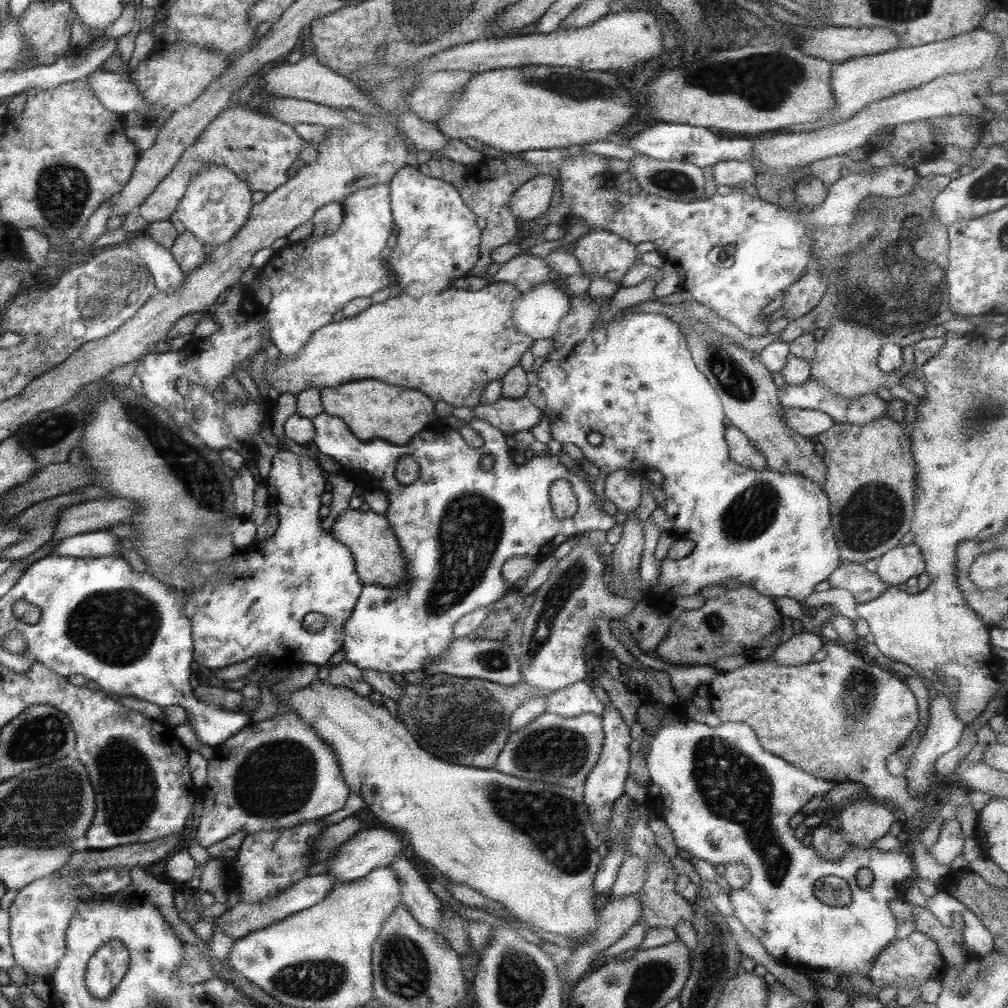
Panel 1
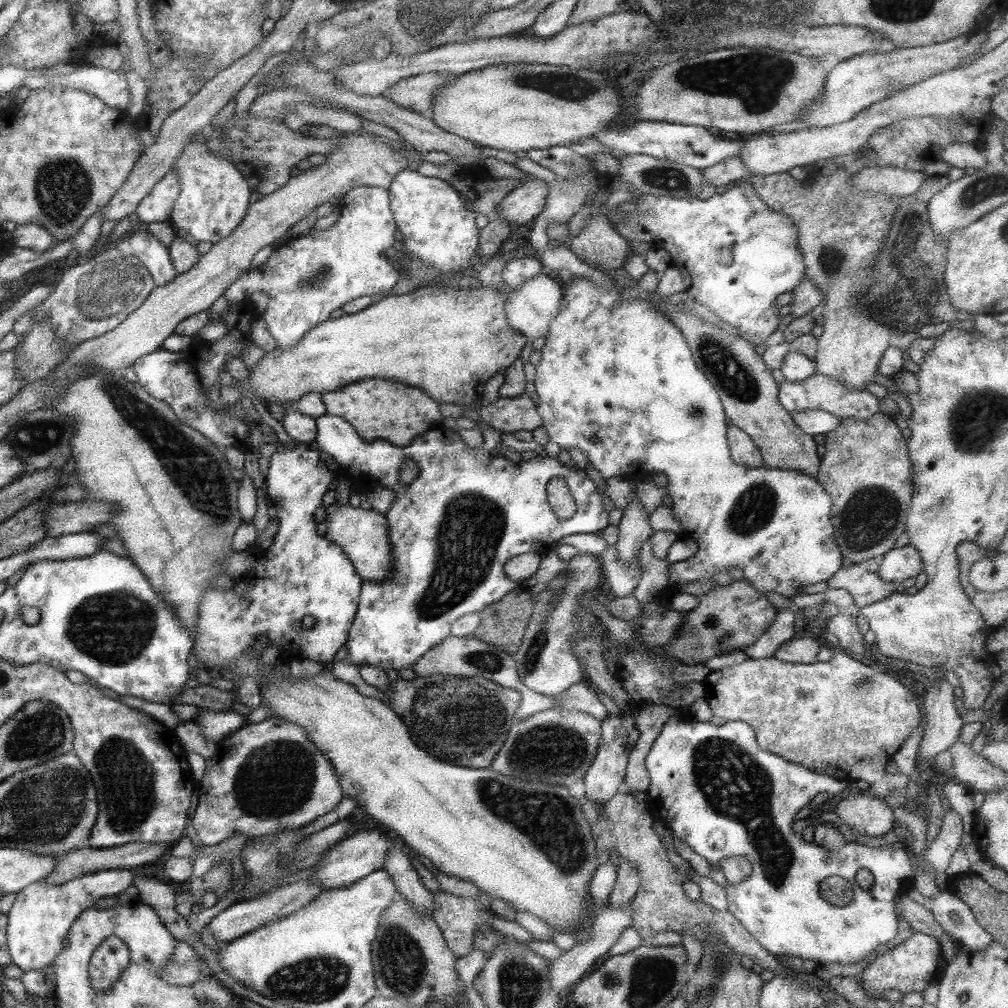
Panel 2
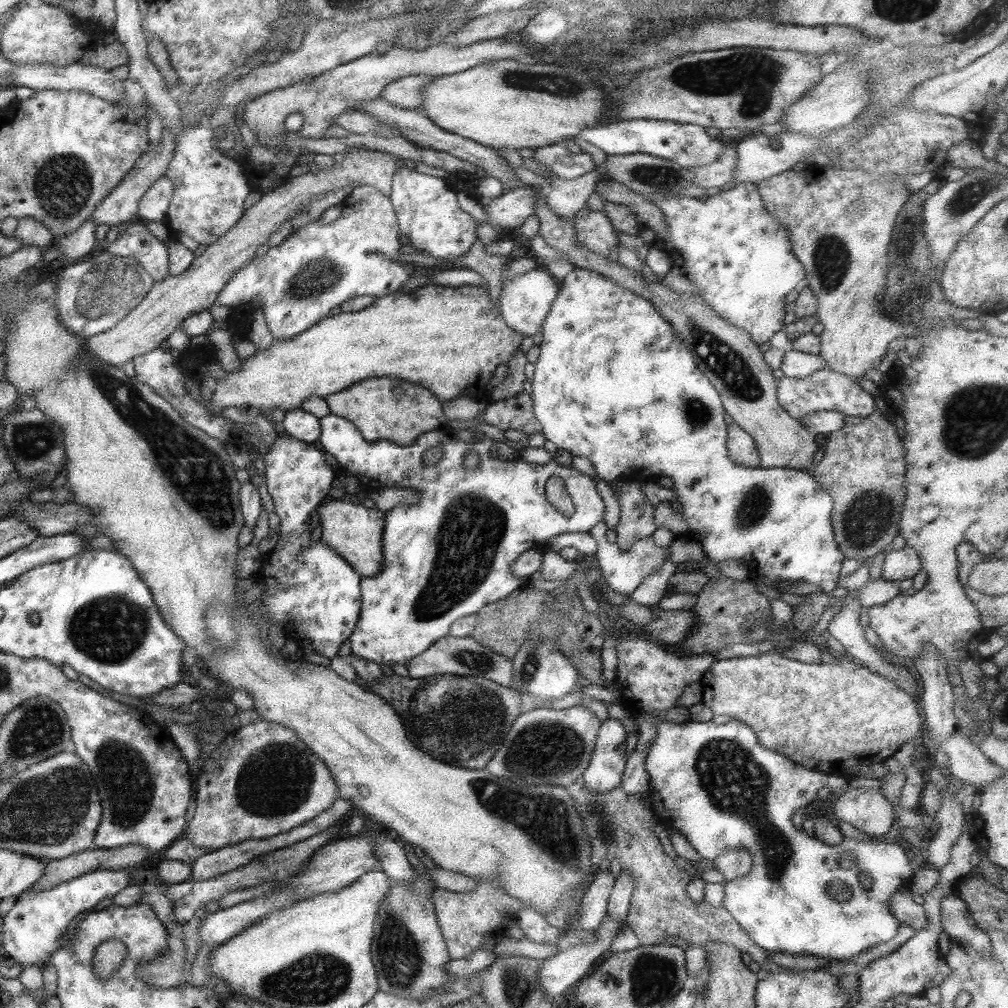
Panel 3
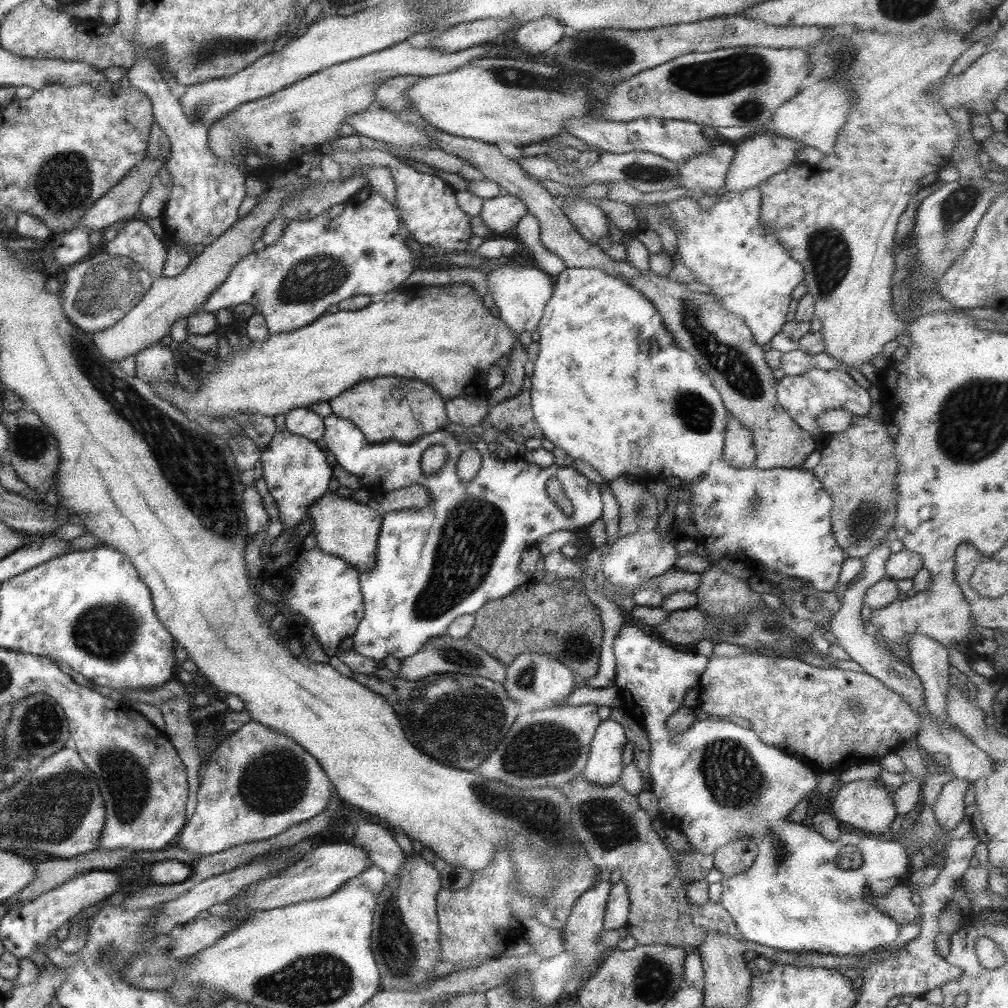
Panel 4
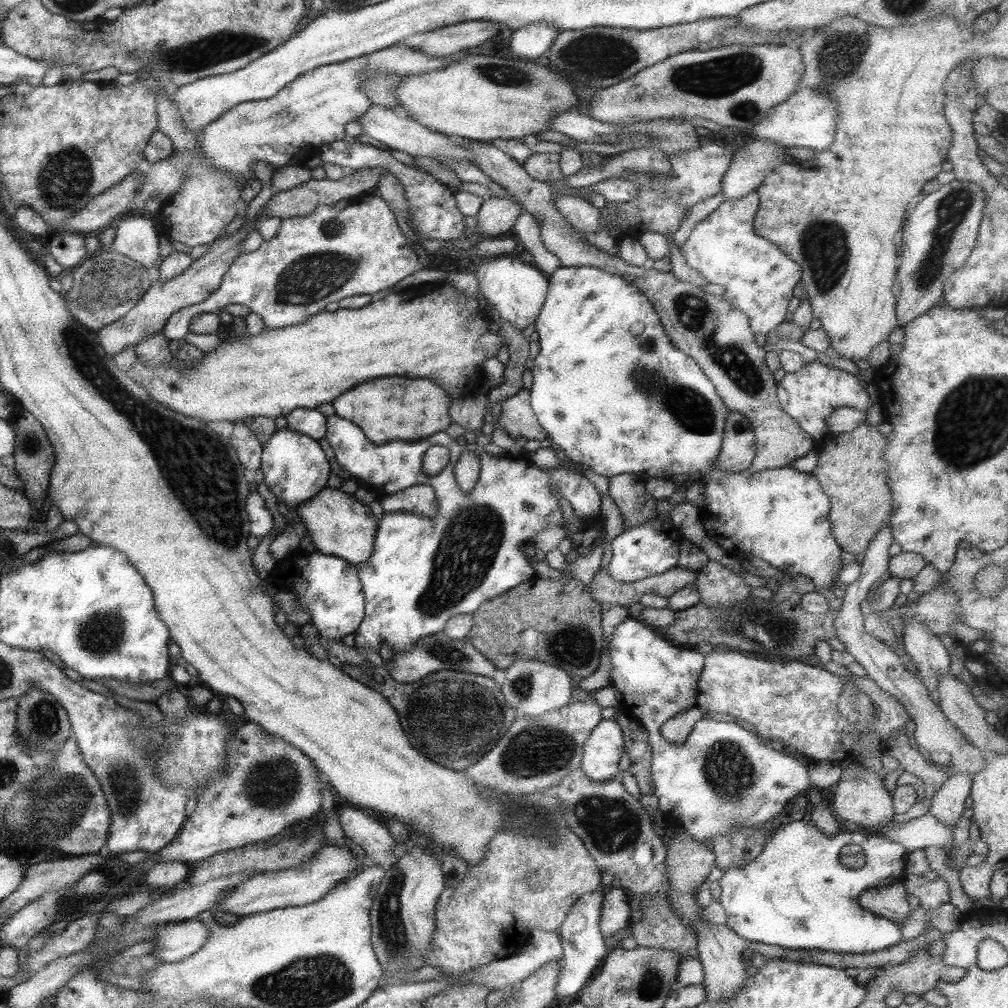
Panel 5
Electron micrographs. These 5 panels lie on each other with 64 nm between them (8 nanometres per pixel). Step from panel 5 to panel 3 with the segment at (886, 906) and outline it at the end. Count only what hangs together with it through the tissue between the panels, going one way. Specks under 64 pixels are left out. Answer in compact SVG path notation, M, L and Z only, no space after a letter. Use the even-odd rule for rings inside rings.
M901 887L890 899L890 910L902 924L911 926L914 930L920 930L929 924L929 918L925 908L912 899L910 889Z

